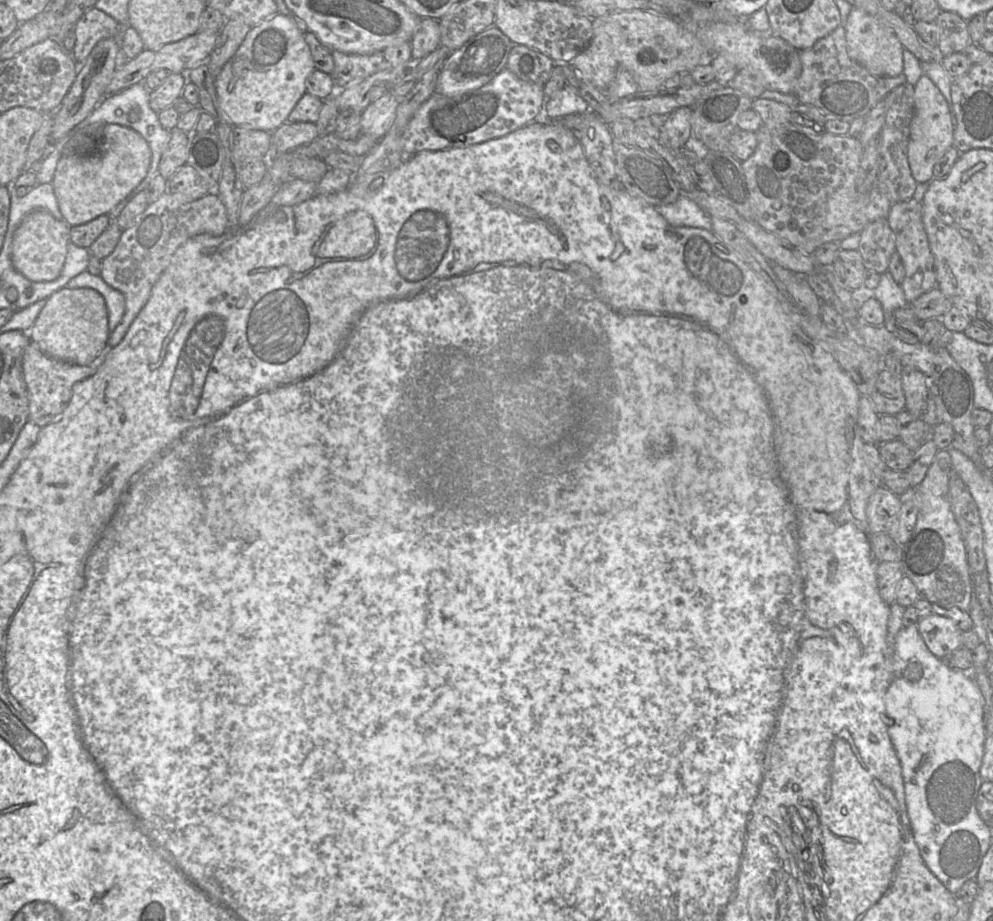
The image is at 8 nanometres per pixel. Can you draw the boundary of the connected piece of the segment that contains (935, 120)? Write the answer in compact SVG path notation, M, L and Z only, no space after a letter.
M922 75L914 86L915 114L911 122L908 144L908 162L917 183L930 183L936 163L953 146L953 123L946 99L938 87L926 75Z

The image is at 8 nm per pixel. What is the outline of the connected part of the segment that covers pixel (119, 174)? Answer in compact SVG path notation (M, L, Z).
M106 124L102 140L89 154L64 153L58 161L52 186L58 207L72 227L107 215L146 176L151 163L147 141L135 130L118 124Z

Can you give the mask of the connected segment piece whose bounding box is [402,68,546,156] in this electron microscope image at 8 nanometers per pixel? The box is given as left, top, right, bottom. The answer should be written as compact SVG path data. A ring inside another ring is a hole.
M507 68L474 91L452 97L433 93L418 108L405 129L402 136L404 155L465 148L505 136L540 118L545 101L544 85L521 80Z

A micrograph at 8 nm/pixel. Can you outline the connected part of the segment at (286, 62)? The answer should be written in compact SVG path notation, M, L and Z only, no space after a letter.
M276 13L250 28L236 52L215 77L220 108L233 126L273 132L286 122L297 102L306 93L306 80L314 70L310 48L294 17Z

